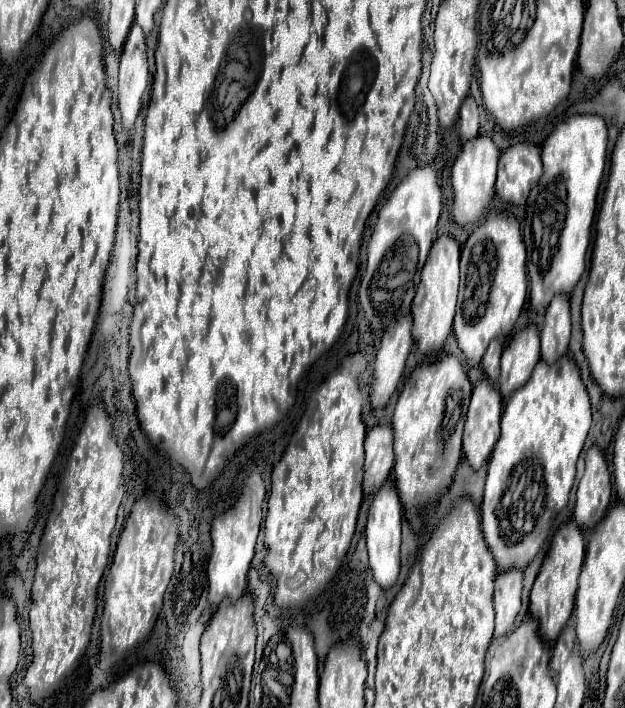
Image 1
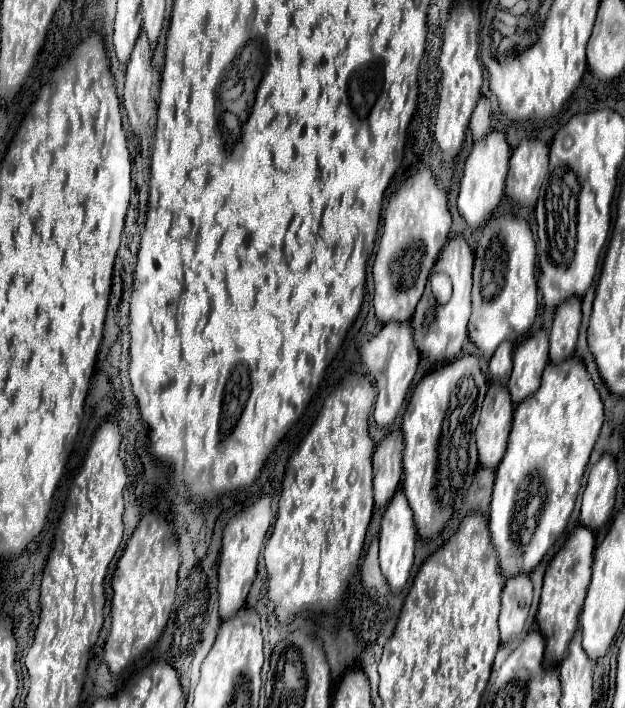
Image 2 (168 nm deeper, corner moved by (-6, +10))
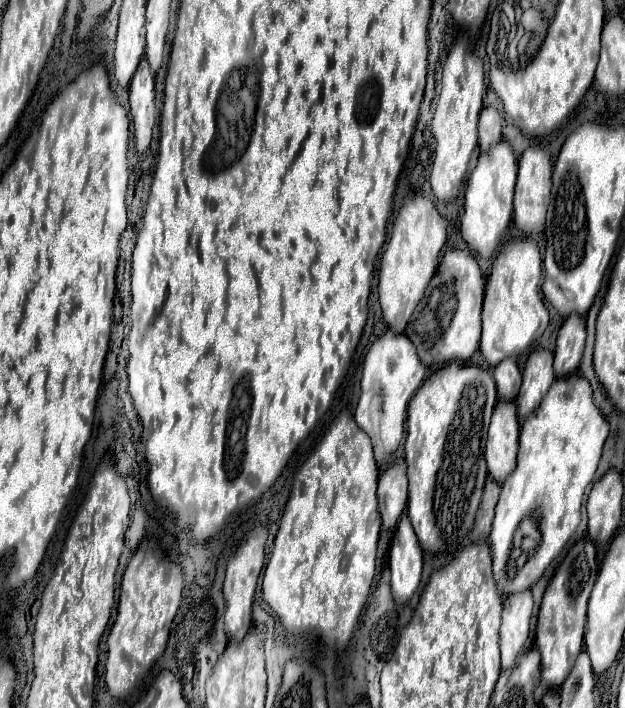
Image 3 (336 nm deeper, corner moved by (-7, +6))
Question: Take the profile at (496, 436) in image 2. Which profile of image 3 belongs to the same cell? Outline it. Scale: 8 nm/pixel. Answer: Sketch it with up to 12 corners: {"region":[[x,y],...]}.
{"region":[[497,402],[485,462],[501,484],[515,468],[515,402]]}

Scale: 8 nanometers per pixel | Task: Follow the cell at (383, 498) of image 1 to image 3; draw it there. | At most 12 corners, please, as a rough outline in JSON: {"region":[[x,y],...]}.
{"region":[[405,512],[391,540],[393,598],[417,590],[423,552]]}

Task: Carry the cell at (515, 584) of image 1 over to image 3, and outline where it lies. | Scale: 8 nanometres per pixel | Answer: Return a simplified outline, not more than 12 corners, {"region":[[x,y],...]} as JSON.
{"region":[[531,592],[505,598],[501,666],[515,660],[529,636]]}

